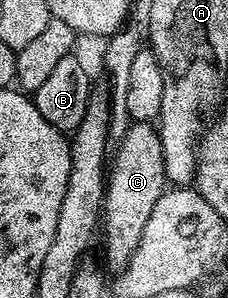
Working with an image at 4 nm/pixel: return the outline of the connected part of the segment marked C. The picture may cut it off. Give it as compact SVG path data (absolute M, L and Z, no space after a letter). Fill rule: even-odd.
M133 123L117 149L112 159L114 167L112 169L111 166L106 179L102 208L104 255L109 267L107 270L112 270L112 273L124 271L132 259L133 251L141 240L142 229L168 183L160 134L152 123Z

